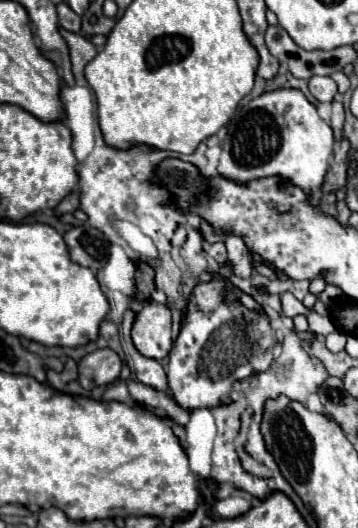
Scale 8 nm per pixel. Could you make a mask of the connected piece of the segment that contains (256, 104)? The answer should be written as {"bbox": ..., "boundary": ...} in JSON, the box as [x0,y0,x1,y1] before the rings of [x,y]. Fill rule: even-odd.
{"bbox":[218,89,334,193],"boundary":[[[276,89],[262,93],[260,97],[252,99],[246,107],[242,107],[238,113],[232,115],[228,123],[228,135],[222,141],[218,173],[236,185],[246,185],[262,177],[280,177],[292,187],[310,193],[318,189],[324,181],[328,161],[332,155],[332,145],[334,145],[332,127],[324,119],[320,119],[316,107],[306,99],[306,95],[298,89]]]}

